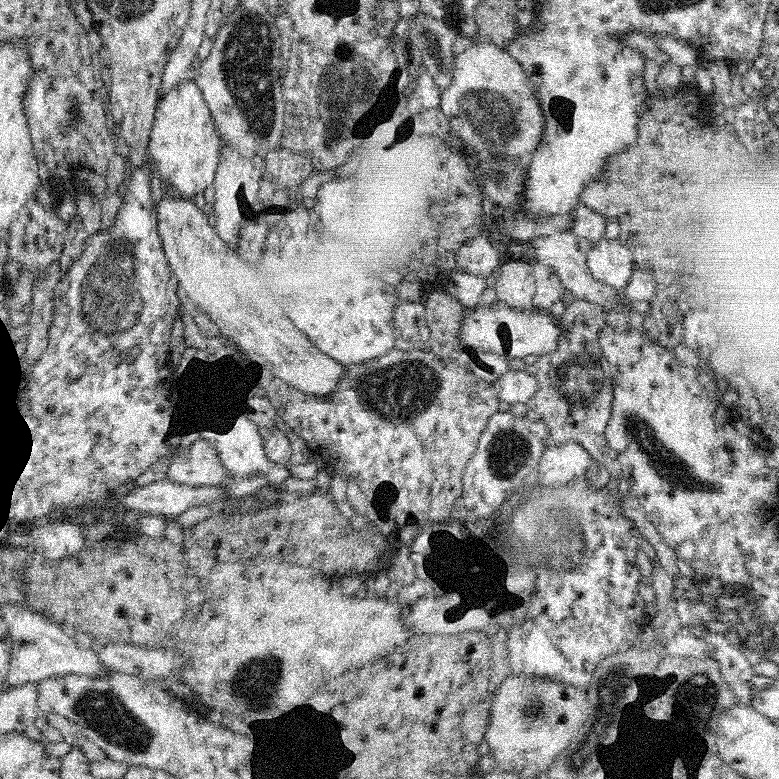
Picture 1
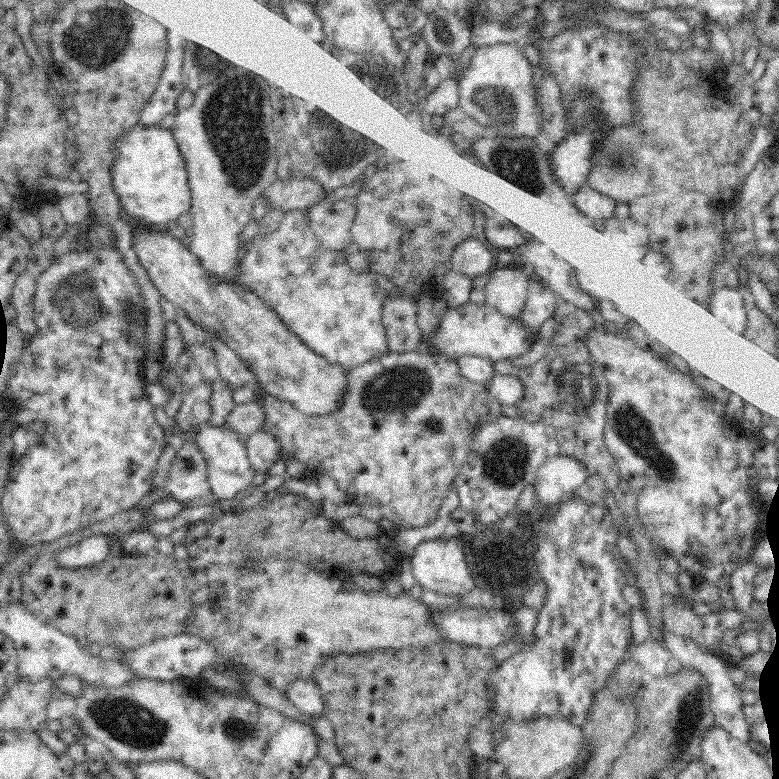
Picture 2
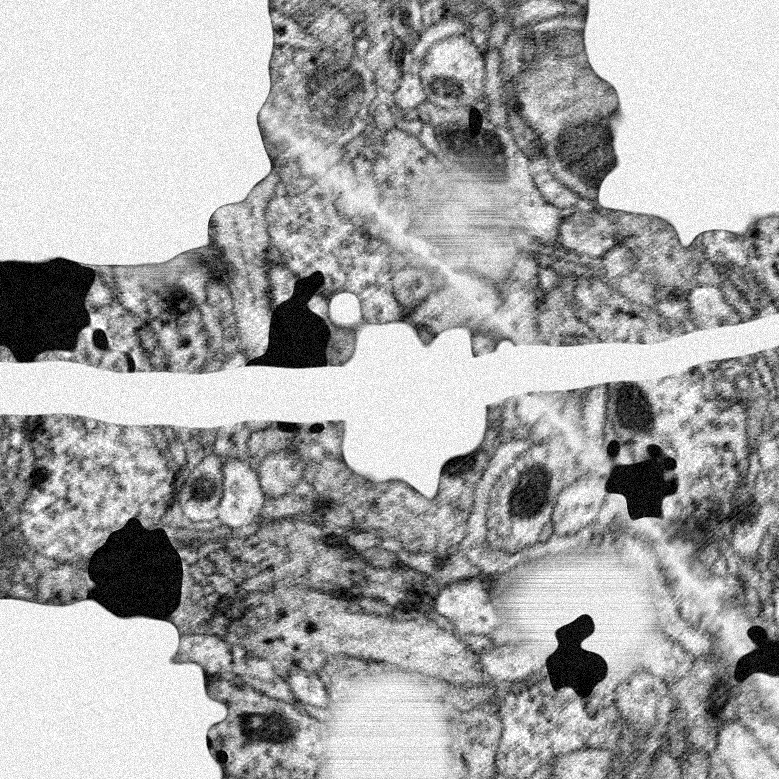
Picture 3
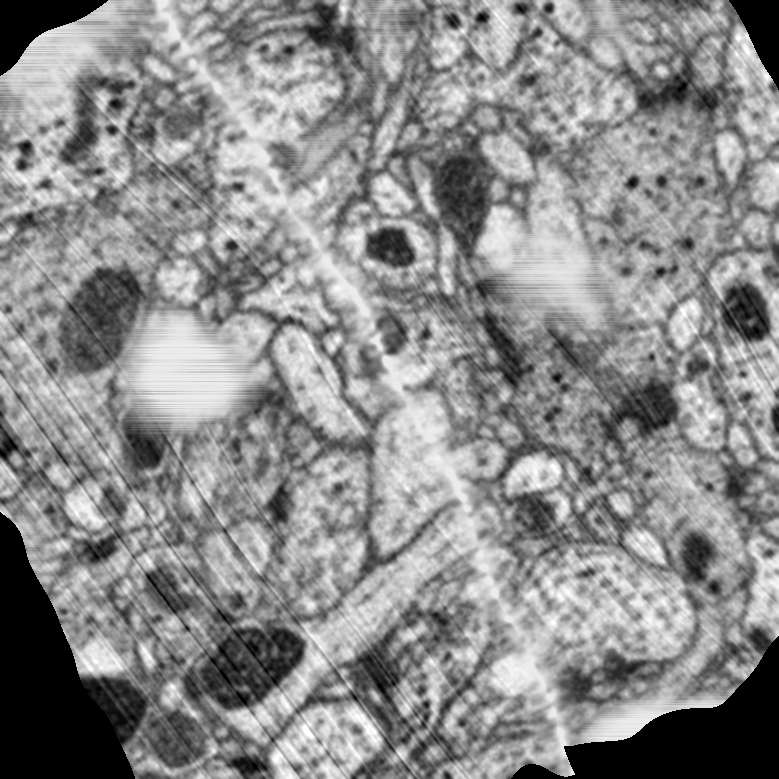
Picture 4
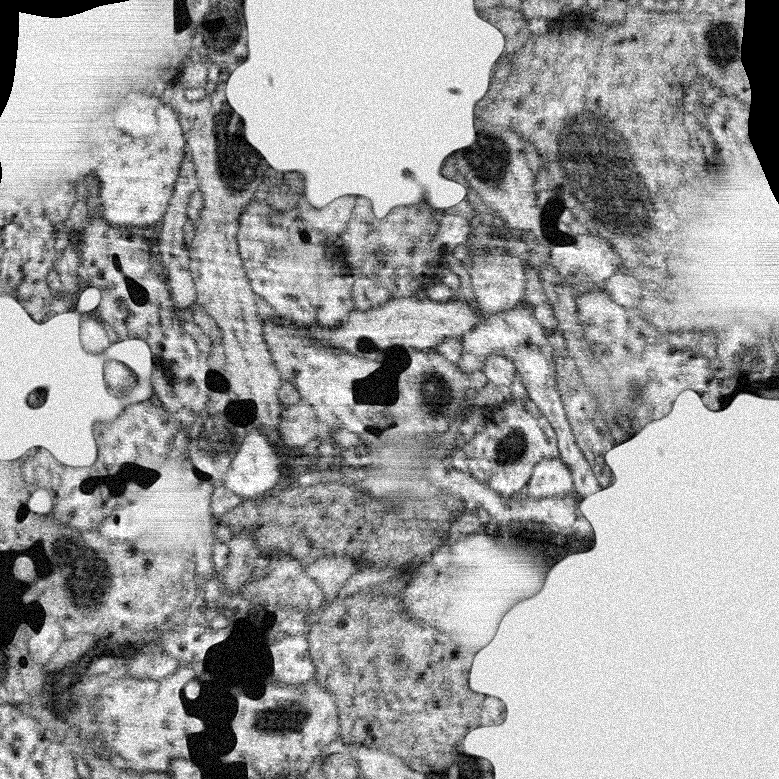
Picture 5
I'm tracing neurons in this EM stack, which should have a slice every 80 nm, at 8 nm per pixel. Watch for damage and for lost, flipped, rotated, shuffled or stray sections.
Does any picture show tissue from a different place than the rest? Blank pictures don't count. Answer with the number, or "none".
none

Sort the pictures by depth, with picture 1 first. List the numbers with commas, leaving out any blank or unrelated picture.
1, 2, 3, 4, 5

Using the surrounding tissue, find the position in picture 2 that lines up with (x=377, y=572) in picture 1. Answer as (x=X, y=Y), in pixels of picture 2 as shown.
(x=373, y=572)

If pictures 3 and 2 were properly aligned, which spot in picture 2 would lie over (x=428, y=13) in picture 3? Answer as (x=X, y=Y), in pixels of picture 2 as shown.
(x=466, y=19)

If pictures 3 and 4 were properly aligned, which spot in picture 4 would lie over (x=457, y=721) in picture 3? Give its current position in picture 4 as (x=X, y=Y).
(x=609, y=176)

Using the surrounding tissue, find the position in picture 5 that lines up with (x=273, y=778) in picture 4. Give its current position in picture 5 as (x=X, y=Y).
(x=155, y=100)

